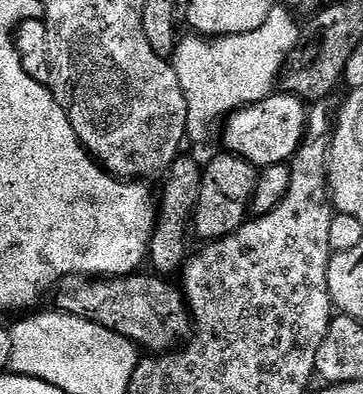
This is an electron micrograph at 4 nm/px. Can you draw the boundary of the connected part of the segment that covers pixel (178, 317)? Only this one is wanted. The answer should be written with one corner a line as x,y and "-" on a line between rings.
146,273
98,276
93,280
79,281
82,282
79,286
67,285
67,290
58,298
57,309
98,322
104,328
122,334
143,351
158,356
173,352
191,337
190,307
186,305
181,289
175,283
174,286
170,283
173,281

